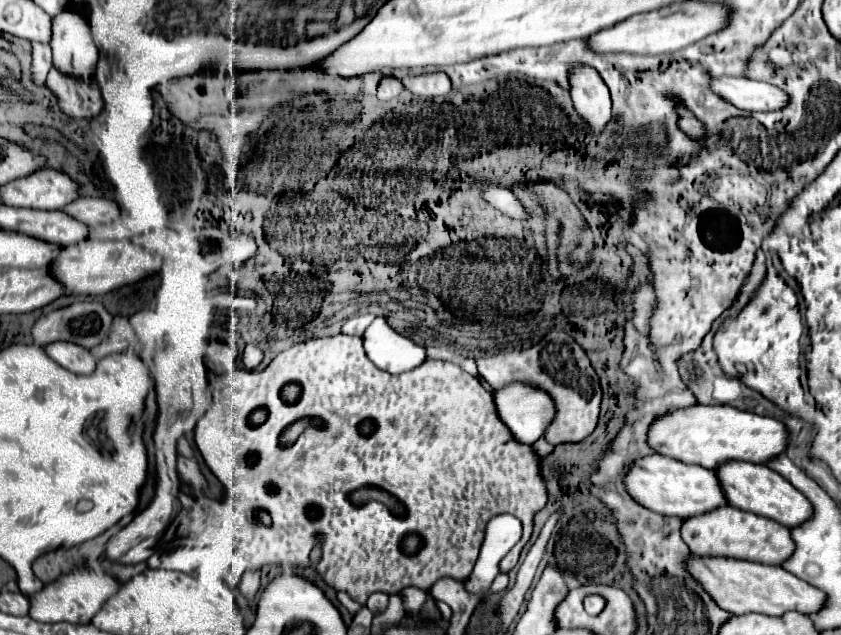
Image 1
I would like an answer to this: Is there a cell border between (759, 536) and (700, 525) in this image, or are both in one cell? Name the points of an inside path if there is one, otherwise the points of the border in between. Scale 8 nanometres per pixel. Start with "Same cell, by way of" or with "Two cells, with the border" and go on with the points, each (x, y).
Same cell, by way of (756, 537), (724, 525)

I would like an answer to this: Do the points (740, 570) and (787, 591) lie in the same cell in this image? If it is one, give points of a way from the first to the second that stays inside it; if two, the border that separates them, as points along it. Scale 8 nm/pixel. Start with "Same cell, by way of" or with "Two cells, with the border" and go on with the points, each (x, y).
Same cell, by way of (766, 585)

